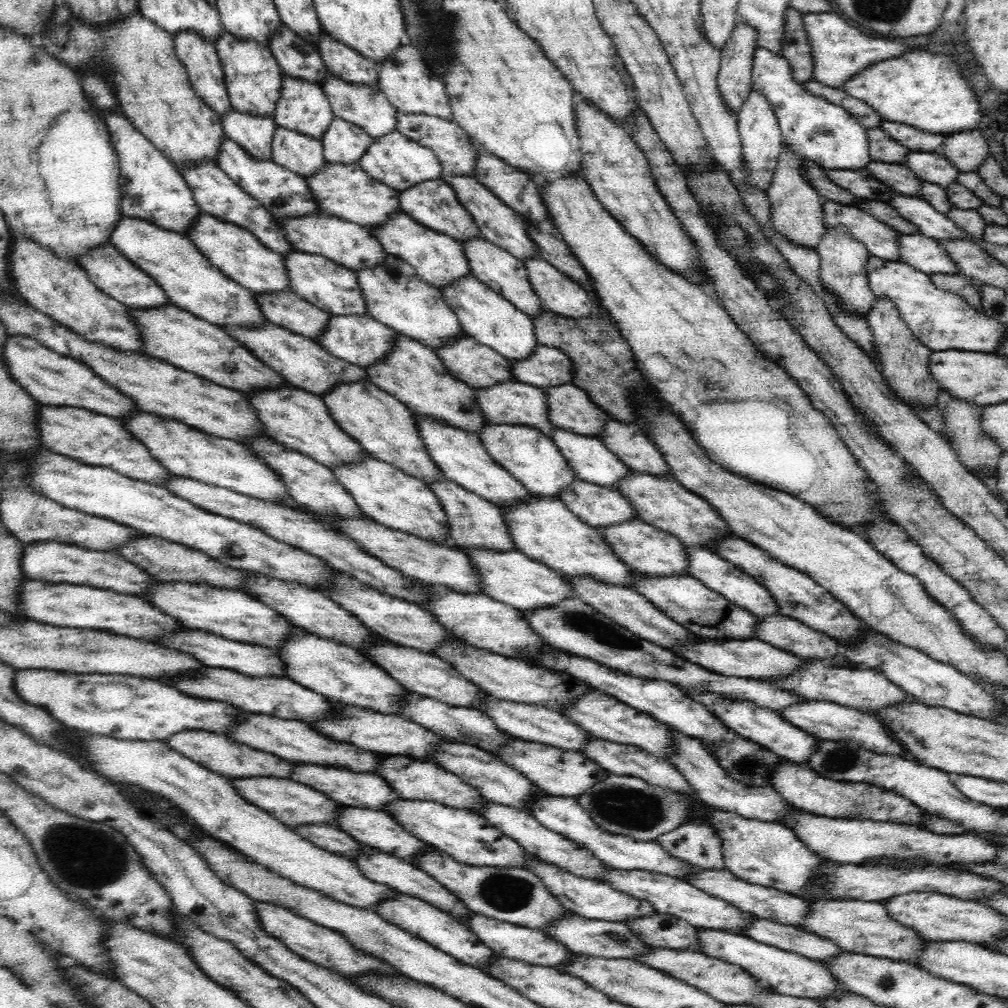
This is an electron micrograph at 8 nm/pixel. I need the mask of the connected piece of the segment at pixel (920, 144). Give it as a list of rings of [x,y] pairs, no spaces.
[[[882,121],[879,126],[888,136],[914,152],[939,153],[947,135],[927,133],[904,123]]]

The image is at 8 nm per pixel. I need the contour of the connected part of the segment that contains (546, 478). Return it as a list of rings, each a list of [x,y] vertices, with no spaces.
[[[488,425],[479,433],[486,452],[502,468],[508,470],[516,480],[534,495],[559,498],[559,494],[578,478],[562,456],[551,438],[542,435],[540,430],[526,426]]]

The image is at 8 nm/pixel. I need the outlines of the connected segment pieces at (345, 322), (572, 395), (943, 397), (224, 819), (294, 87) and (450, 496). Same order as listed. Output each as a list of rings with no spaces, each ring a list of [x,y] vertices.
[[[334,316],[328,330],[321,334],[319,346],[336,358],[352,365],[369,367],[384,362],[396,348],[397,332],[368,316]]]
[[[565,384],[545,390],[550,411],[550,423],[585,437],[600,438],[606,424],[615,418],[600,410],[585,390]]]
[[[939,388],[936,402],[940,413],[945,416],[945,432],[949,434],[950,448],[956,453],[958,460],[969,471],[974,470],[974,468],[981,470],[981,476],[984,476],[984,474],[988,476],[992,470],[996,472],[1002,449],[997,445],[997,440],[994,440],[982,430],[981,425],[984,407],[974,404],[973,402],[953,398],[953,396],[947,390],[943,390],[943,388]]]
[[[73,729],[73,732],[81,740],[79,742],[81,756],[88,763],[94,764],[99,776],[105,777],[110,782],[114,781],[114,783],[126,783],[140,787],[148,793],[154,793],[154,795],[170,801],[172,806],[175,806],[181,814],[185,814],[190,821],[194,821],[210,837],[230,844],[234,849],[248,856],[254,862],[268,867],[270,871],[278,873],[282,878],[287,878],[298,886],[316,890],[319,894],[324,894],[324,897],[330,898],[334,902],[376,913],[380,904],[398,898],[397,890],[366,878],[352,860],[332,854],[300,837],[295,831],[282,825],[270,813],[240,797],[240,793],[236,791],[236,787],[231,784],[230,780],[207,770],[207,768],[200,766],[200,763],[185,758],[183,754],[168,746],[167,742],[118,740],[77,731],[76,729]]]
[[[284,76],[281,97],[275,108],[274,119],[278,127],[296,131],[321,141],[334,117],[336,116],[333,113],[330,101],[321,86]]]
[[[454,481],[432,483],[432,492],[438,497],[447,516],[450,540],[462,549],[494,551],[494,553],[519,551],[510,534],[502,509],[490,501],[466,490]]]

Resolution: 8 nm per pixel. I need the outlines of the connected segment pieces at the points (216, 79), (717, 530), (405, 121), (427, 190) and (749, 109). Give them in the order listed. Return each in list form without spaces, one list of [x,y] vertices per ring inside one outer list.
[[[180,31],[173,35],[173,43],[177,57],[184,65],[186,74],[189,76],[191,87],[213,111],[224,118],[233,108],[226,88],[224,69],[217,55],[215,45],[208,43],[206,39],[202,39],[200,35],[192,31]]]
[[[632,471],[617,484],[616,489],[630,501],[630,506],[642,522],[673,534],[686,548],[708,549],[713,552],[720,541],[736,537],[727,522],[705,498],[686,490],[672,477],[656,477]]]
[[[397,112],[397,131],[434,151],[443,167],[443,172],[452,177],[474,177],[477,163],[477,147],[469,134],[455,121],[446,121],[432,115],[411,114]]]
[[[444,179],[424,181],[399,193],[401,210],[422,226],[446,234],[460,244],[467,243],[474,237],[483,237],[471,214],[460,204],[454,189]]]
[[[752,89],[748,94],[737,115],[738,130],[742,139],[743,162],[745,162],[745,168],[749,174],[749,184],[767,191],[777,165],[776,160],[783,148],[780,123],[777,121],[774,109],[768,99],[756,89]]]

